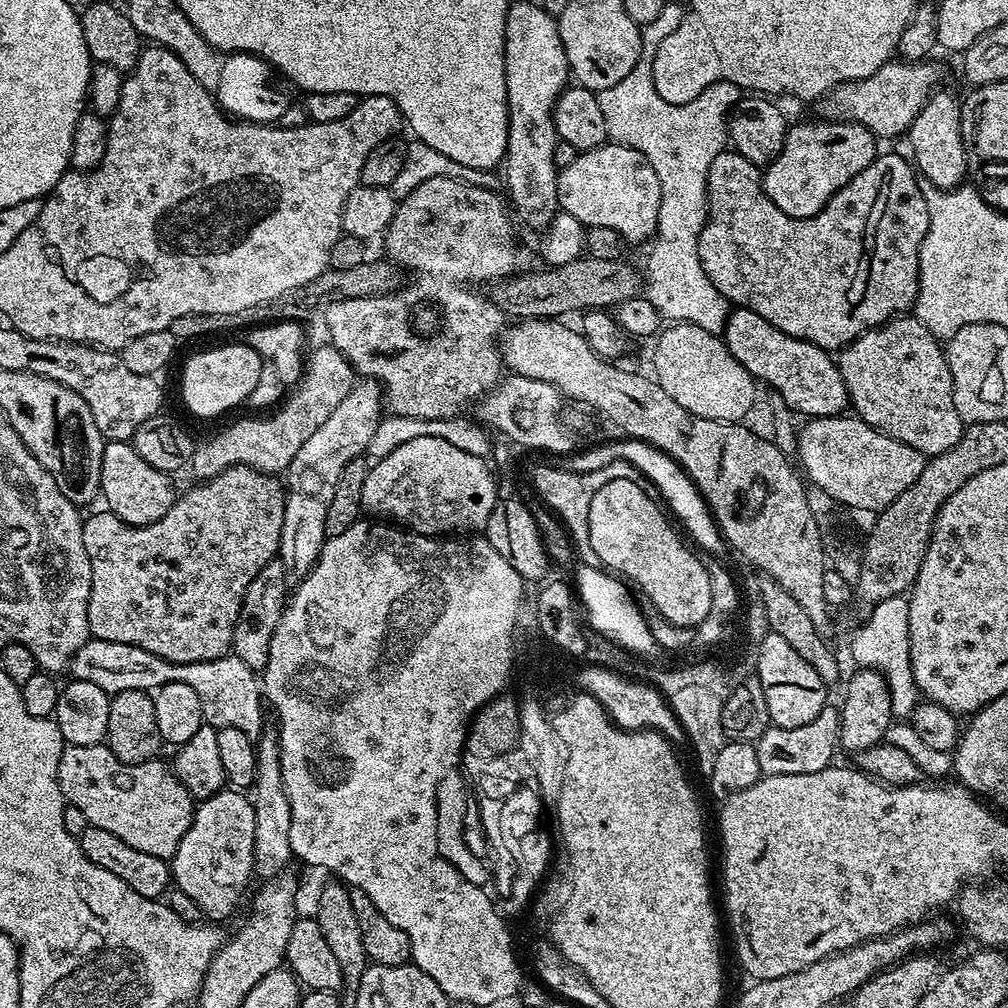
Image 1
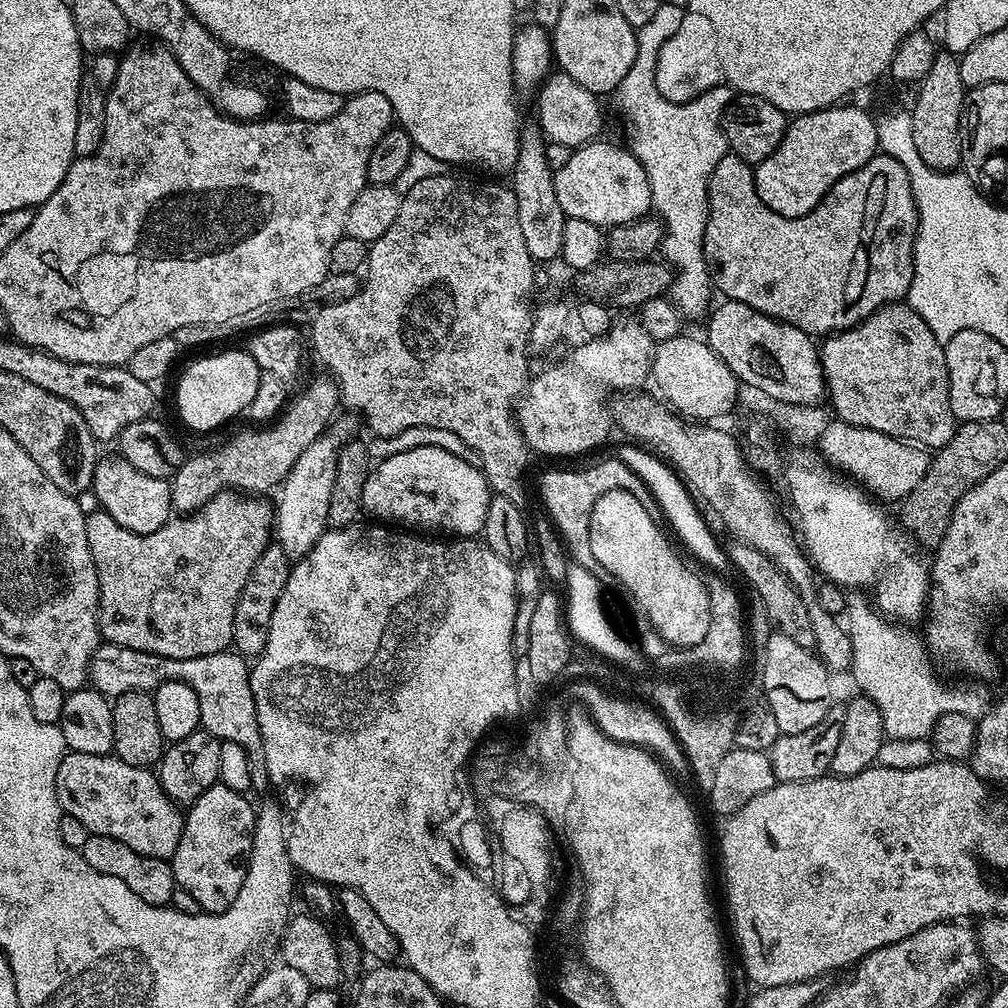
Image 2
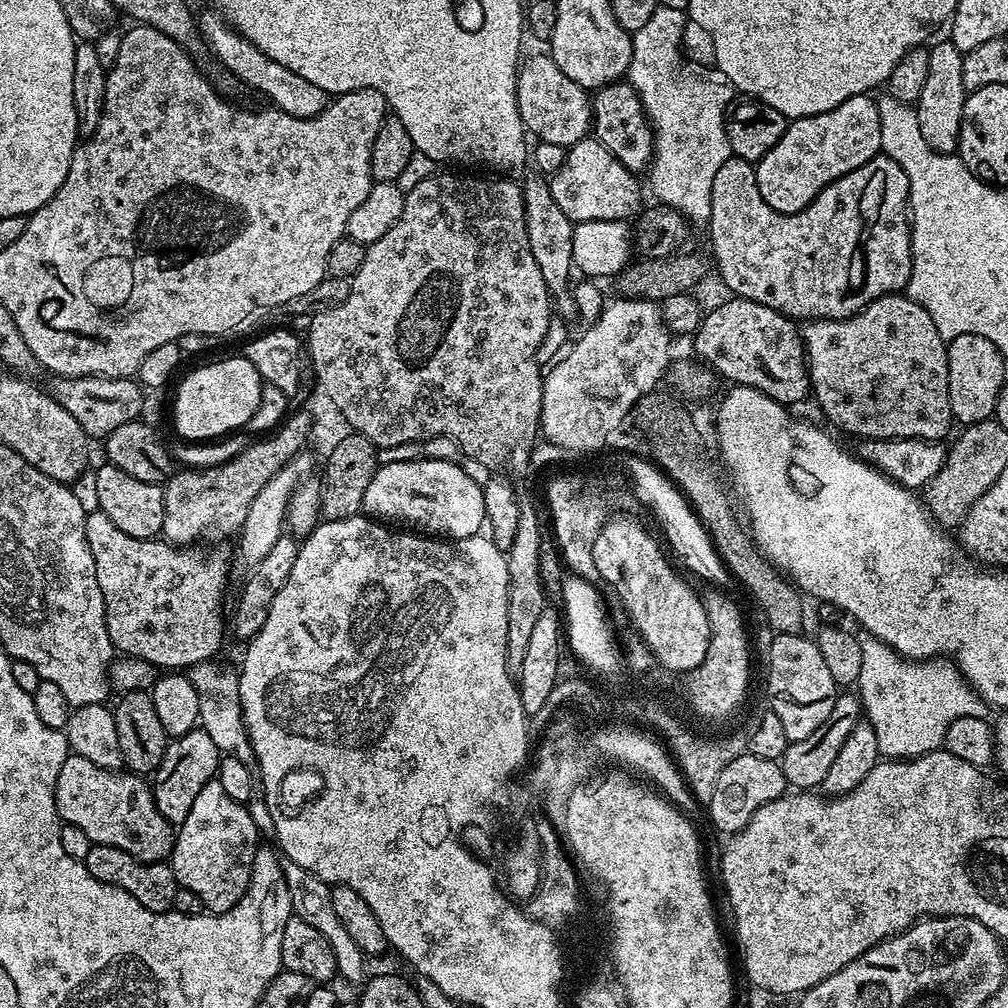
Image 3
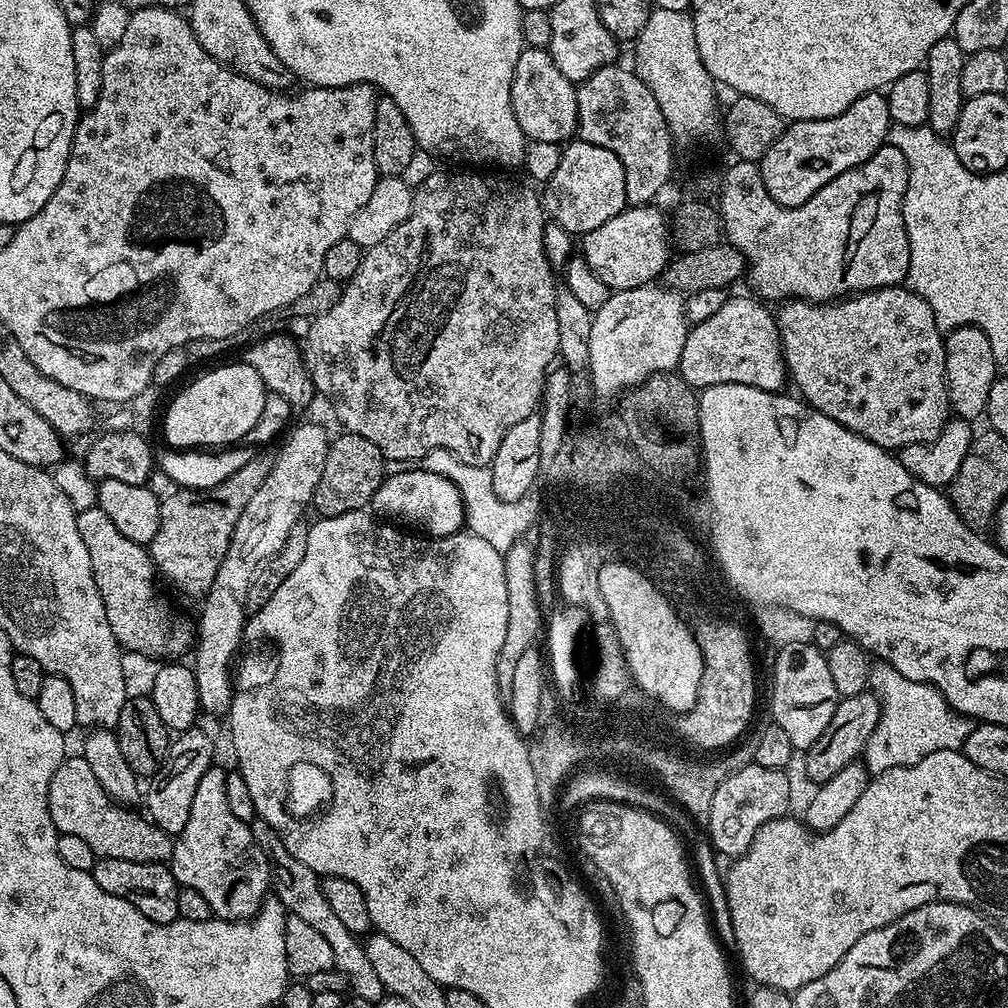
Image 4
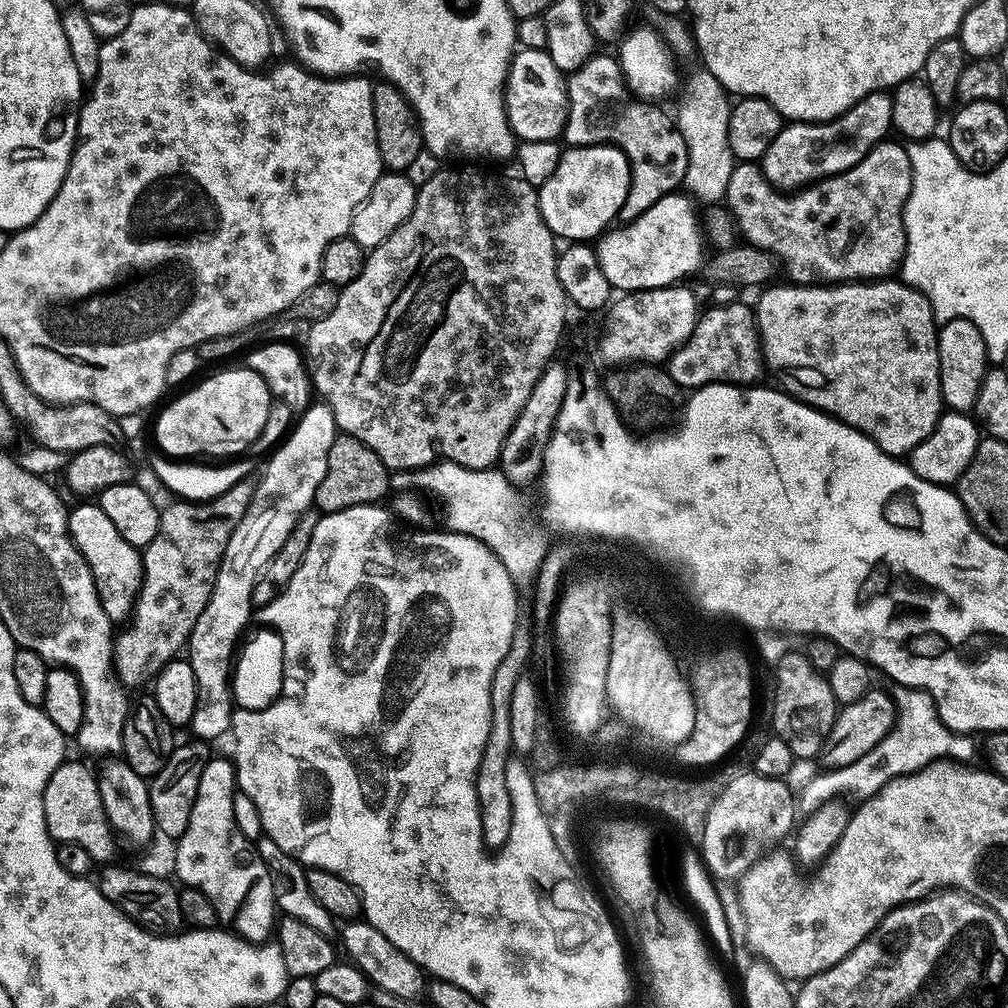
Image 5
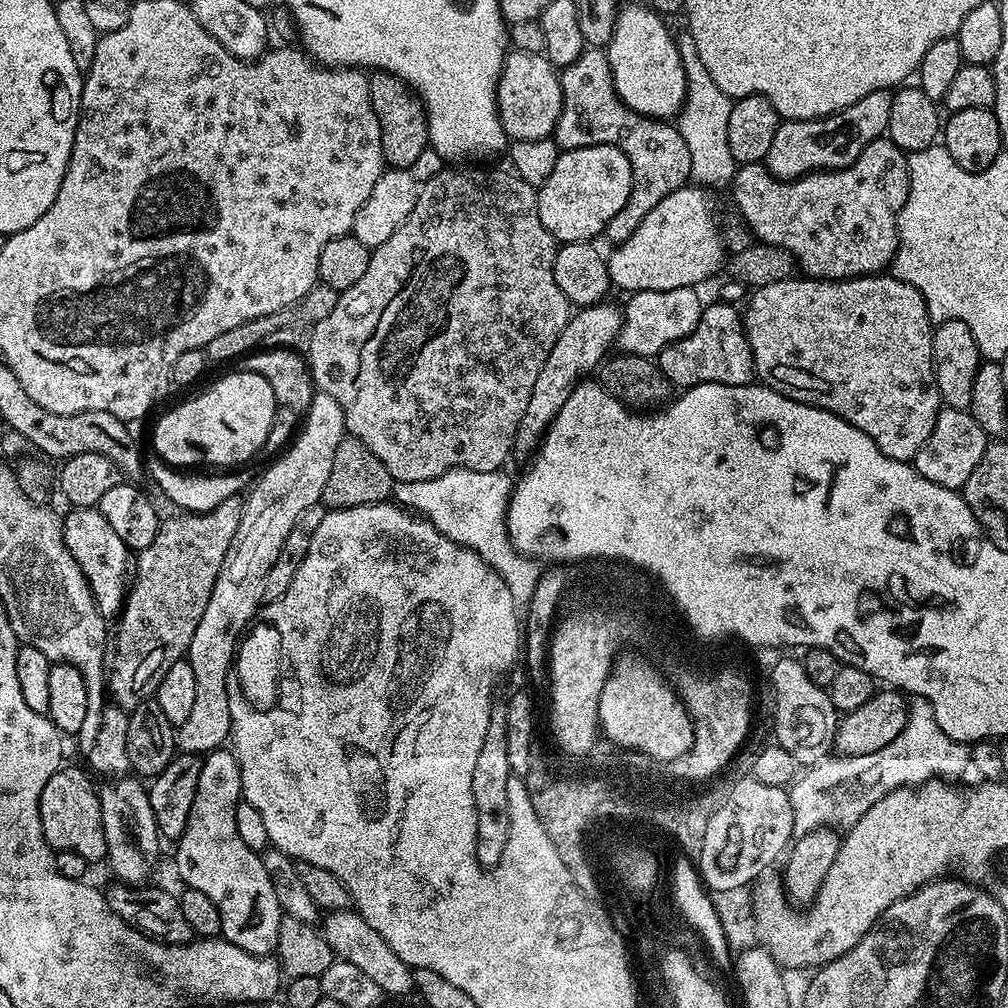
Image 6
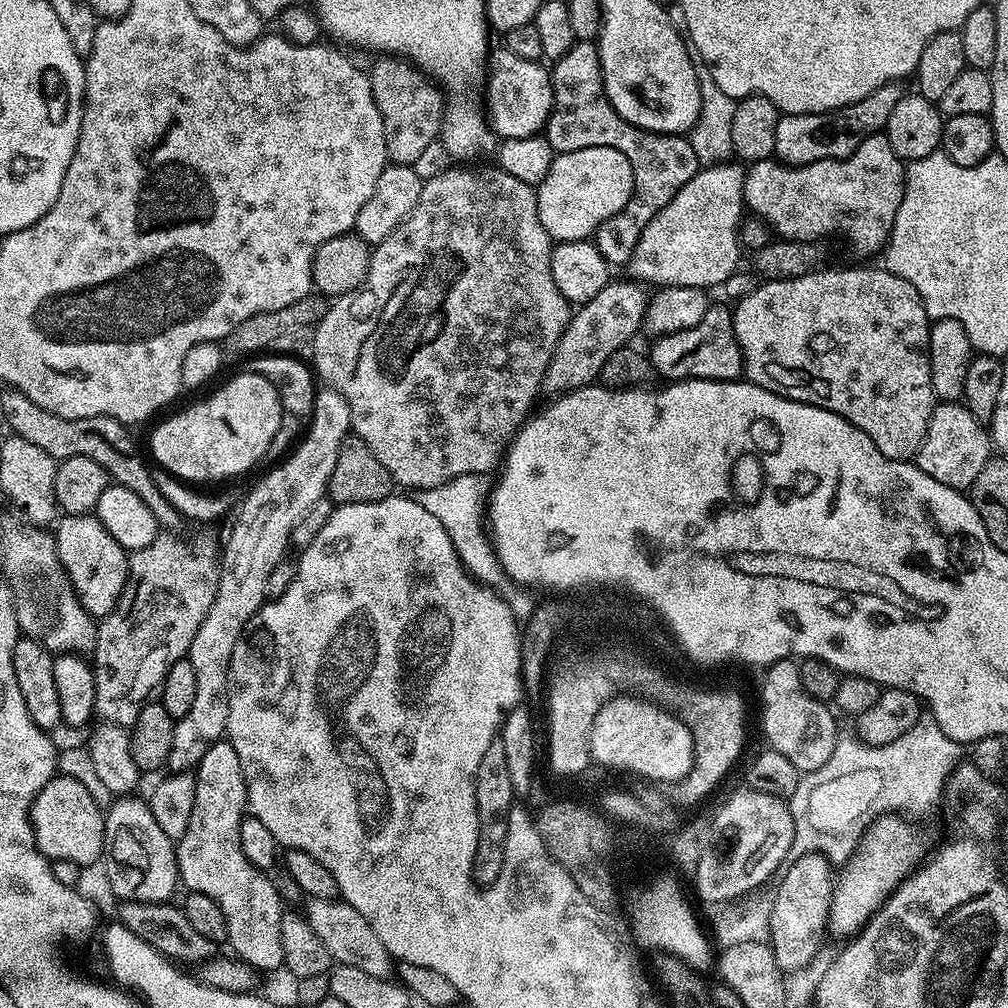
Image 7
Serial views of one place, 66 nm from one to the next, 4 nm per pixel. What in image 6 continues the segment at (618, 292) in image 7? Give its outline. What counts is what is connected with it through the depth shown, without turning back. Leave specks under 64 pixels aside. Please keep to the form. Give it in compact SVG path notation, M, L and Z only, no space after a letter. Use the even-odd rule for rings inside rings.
M608 303L590 304L569 315L568 325L562 330L562 334L558 334L558 342L554 342L546 362L542 362L538 378L534 381L534 394L530 394L526 414L522 414L522 422L516 431L515 459L517 456L518 459L527 461L535 453L543 441L545 432L554 422L558 410L566 406L572 389L587 377L584 376L587 372L595 373L599 369L602 361L609 355L608 347L616 344L622 312L619 307L615 308Z

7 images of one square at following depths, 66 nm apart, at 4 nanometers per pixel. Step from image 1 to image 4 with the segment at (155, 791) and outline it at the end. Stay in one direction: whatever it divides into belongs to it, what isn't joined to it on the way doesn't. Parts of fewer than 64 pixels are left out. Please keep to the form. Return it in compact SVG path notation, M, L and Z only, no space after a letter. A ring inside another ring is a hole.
M69 755L54 770L54 778L50 778L50 794L48 795L50 818L54 822L57 833L78 834L94 850L97 857L126 858L130 862L168 862L172 858L173 837L152 823L147 815L140 816L128 806L121 806L106 794L94 778L90 766L83 755Z

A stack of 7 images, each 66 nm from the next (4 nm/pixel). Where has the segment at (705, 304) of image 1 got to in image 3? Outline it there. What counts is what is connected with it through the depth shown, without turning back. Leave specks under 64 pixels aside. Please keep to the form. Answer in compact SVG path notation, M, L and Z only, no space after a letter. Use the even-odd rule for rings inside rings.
M684 14L677 15L673 20L676 21L672 24L672 32L652 33L653 25L647 24L642 26L642 30L631 33L632 57L626 80L638 94L644 113L648 115L648 121L652 123L654 151L650 173L652 172L652 192L657 196L655 199L682 213L689 225L704 226L712 217L710 202L712 201L714 174L718 174L722 162L726 162L732 156L730 142L726 138L724 129L724 117L733 103L734 89L723 78L707 80L706 77L695 76L694 73L687 72L683 68L684 31L690 20Z

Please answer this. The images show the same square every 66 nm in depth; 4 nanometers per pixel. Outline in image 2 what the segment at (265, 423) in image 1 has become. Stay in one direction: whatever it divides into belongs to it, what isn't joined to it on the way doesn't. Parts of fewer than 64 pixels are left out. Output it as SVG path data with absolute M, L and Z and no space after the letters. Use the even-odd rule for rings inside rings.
M331 378L323 379L314 381L267 426L252 426L249 432L240 432L209 452L189 455L170 481L173 509L180 514L196 512L220 492L235 490L245 494L268 494L272 487L273 491L283 484L294 462L298 462L302 450L306 450L310 442L329 431L328 423L331 422L336 407L341 407L340 390L336 387L336 381Z

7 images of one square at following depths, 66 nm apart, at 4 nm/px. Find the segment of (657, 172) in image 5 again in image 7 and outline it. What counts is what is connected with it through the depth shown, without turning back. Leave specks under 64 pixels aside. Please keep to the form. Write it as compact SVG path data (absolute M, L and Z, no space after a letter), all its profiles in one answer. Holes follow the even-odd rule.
M576 40L560 60L551 65L552 113L548 115L546 135L553 153L586 150L590 146L606 146L626 154L630 170L634 170L634 190L630 202L614 218L606 218L594 233L594 243L609 266L627 265L638 246L642 230L694 178L702 165L687 135L671 136L647 132L622 118L604 93L600 69L600 49L593 41Z

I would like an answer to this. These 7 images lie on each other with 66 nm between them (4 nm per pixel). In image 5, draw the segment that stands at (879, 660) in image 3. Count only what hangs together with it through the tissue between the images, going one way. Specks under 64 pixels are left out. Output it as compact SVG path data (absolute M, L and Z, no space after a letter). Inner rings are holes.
M896 686L891 689L890 695L896 701L896 725L886 734L886 738L882 738L882 742L878 742L878 746L874 746L874 750L870 750L870 754L858 758L858 762L845 768L821 771L821 776L812 784L813 801L823 801L826 794L844 794L840 792L854 792L859 798L867 798L894 777L917 772L936 760L947 758L968 762L975 752L977 755L978 744L972 741L975 739L971 735L952 732L940 721L930 693L922 688Z

